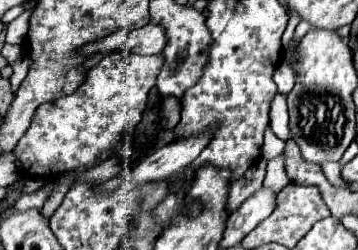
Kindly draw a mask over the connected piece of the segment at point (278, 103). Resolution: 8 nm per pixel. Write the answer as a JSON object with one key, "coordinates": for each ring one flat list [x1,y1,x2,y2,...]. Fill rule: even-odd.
{"coordinates":[[276,94,270,102,270,128,284,142,292,138,292,134,288,130,288,112,286,112,284,94]]}

